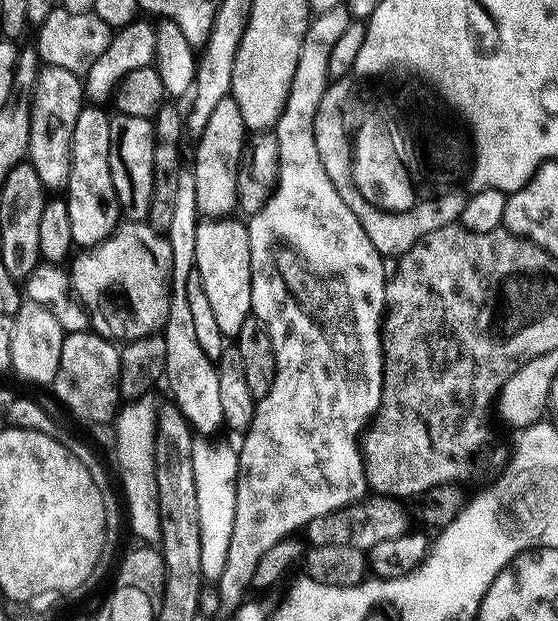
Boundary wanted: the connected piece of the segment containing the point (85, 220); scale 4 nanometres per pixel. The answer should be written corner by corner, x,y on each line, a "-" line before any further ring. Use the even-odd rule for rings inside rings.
84,106
76,118
70,147
70,177
64,189
68,218
72,218
72,238
82,250
105,243
120,223
120,209
110,169
110,116
102,106

